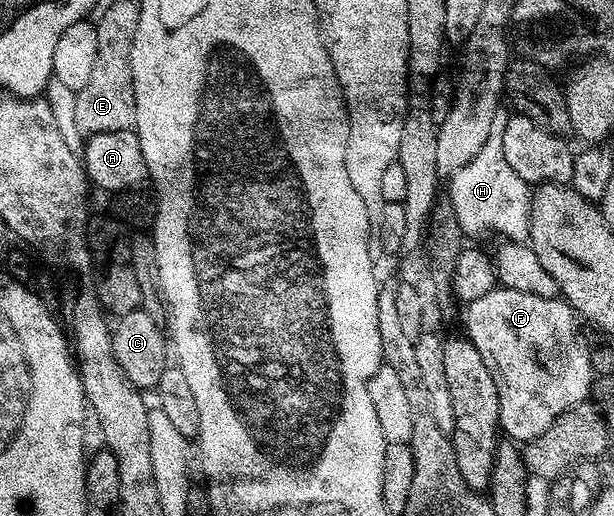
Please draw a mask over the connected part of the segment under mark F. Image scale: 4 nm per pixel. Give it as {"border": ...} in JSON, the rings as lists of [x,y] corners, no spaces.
{"border":[[[496,287],[488,291],[487,295],[482,295],[479,299],[468,302],[463,309],[463,317],[465,313],[465,329],[469,342],[471,342],[479,351],[479,355],[483,355],[483,363],[487,363],[487,371],[491,371],[491,379],[495,379],[495,387],[499,393],[499,419],[501,420],[501,429],[506,438],[512,439],[517,443],[528,443],[534,441],[539,435],[543,435],[543,431],[547,431],[547,427],[551,427],[551,423],[559,415],[563,415],[563,411],[567,411],[571,407],[578,405],[580,401],[586,400],[590,396],[591,390],[594,388],[595,374],[591,367],[591,359],[586,342],[581,341],[581,337],[577,334],[578,314],[573,312],[568,301],[560,296],[551,298],[543,298],[537,294],[527,294],[523,291],[513,290],[504,287]]]}

